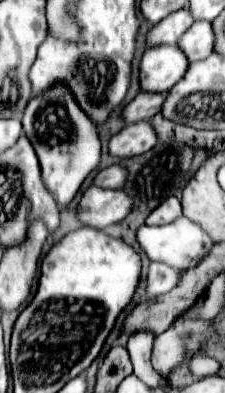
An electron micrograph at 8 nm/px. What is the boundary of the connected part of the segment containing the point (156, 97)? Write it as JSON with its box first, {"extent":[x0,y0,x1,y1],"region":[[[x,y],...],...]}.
{"extent":[123,92,169,124],"region":[[[141,92],[141,94],[137,94],[137,96],[127,104],[127,108],[125,108],[125,112],[123,112],[125,122],[127,122],[127,124],[133,124],[133,122],[139,122],[139,120],[153,118],[153,116],[161,110],[167,94],[169,94],[169,92]]]}

